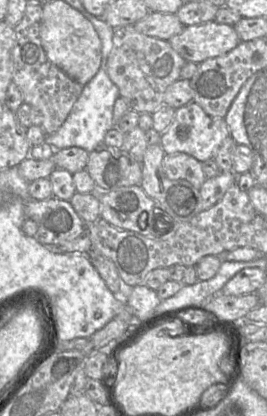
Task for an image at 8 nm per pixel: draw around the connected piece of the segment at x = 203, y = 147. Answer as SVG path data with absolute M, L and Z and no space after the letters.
M192 101L176 109L172 123L161 135L160 145L166 154L184 152L204 162L214 159L219 147L229 136L230 131L225 118L208 115L199 104Z

